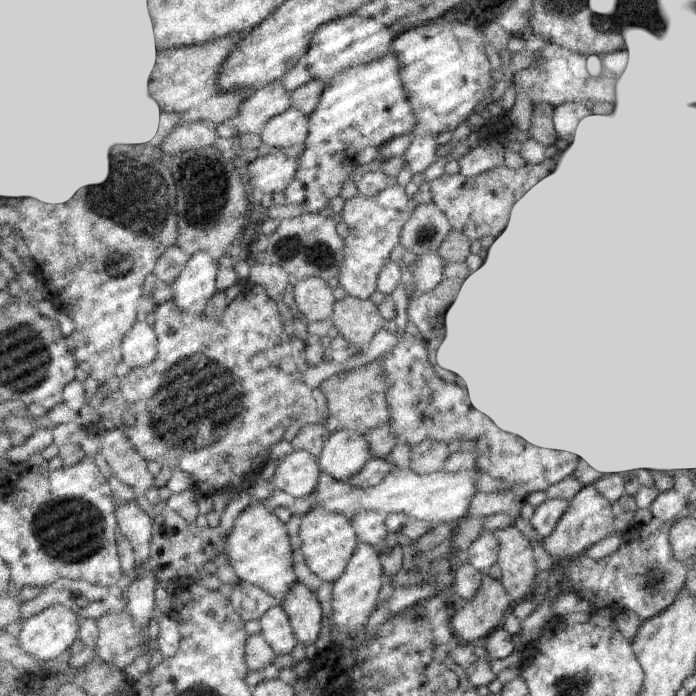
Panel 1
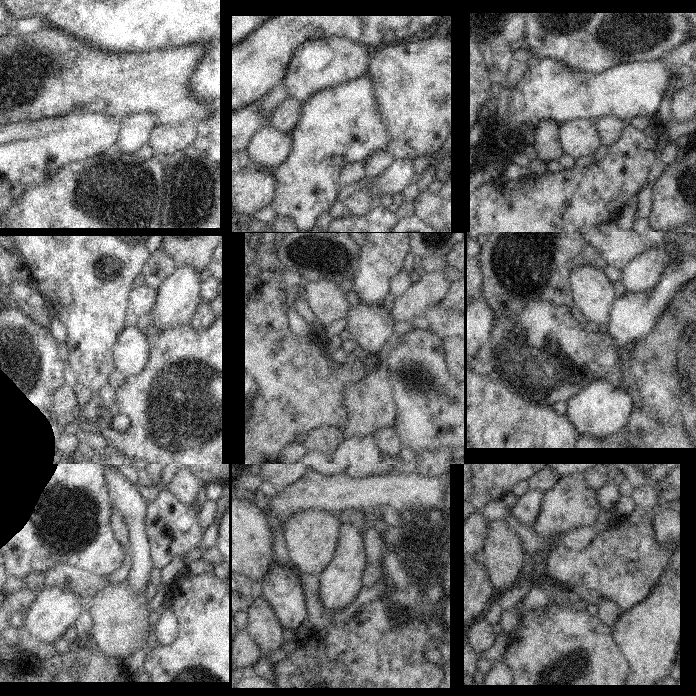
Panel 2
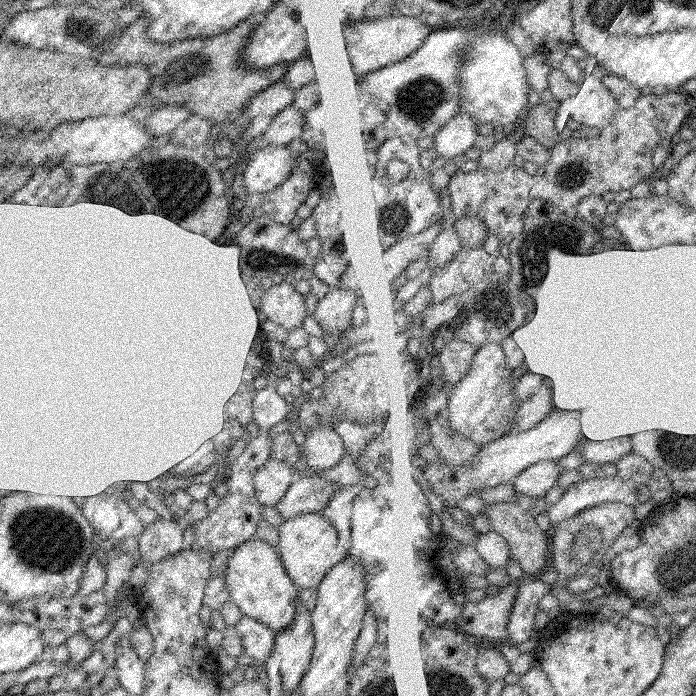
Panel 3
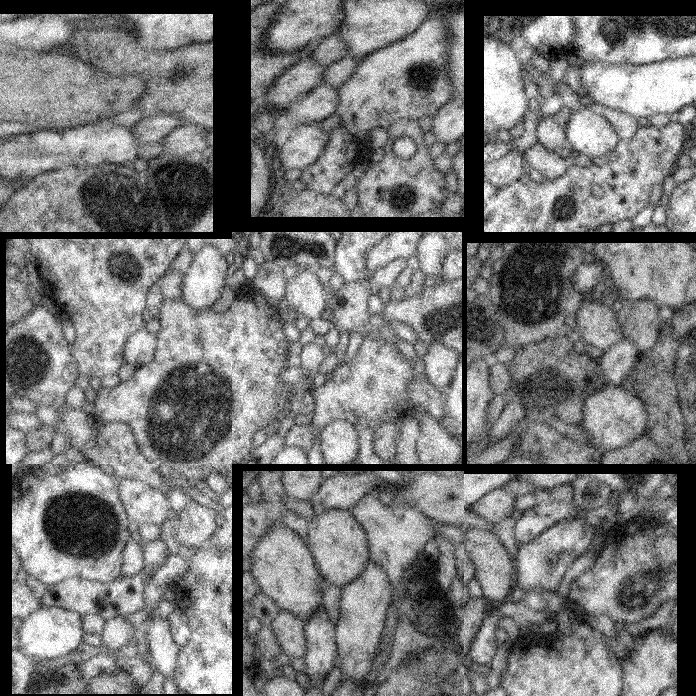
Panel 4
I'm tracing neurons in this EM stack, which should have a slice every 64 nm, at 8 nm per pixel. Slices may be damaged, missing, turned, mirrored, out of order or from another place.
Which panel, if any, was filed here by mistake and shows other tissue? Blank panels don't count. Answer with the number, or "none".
none

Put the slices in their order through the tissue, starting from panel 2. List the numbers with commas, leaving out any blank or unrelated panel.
2, 1, 4, 3

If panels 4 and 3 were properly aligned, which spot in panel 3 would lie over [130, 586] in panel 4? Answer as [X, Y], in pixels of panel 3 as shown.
[95, 601]

